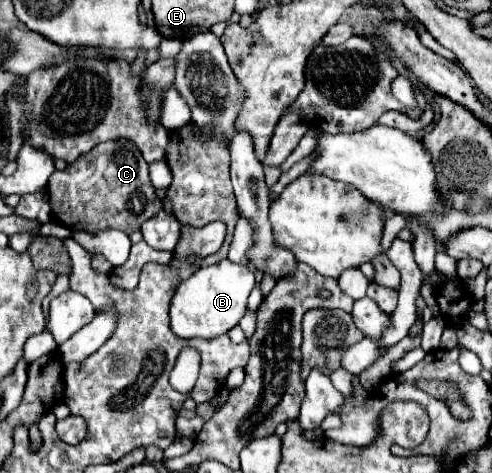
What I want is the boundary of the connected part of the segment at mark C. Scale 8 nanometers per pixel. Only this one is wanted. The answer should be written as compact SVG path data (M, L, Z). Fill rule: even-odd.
M131 140L103 142L79 156L79 160L69 164L63 172L57 170L49 180L49 204L53 220L73 232L89 234L111 228L131 234L159 210L159 198L149 178L149 166Z

